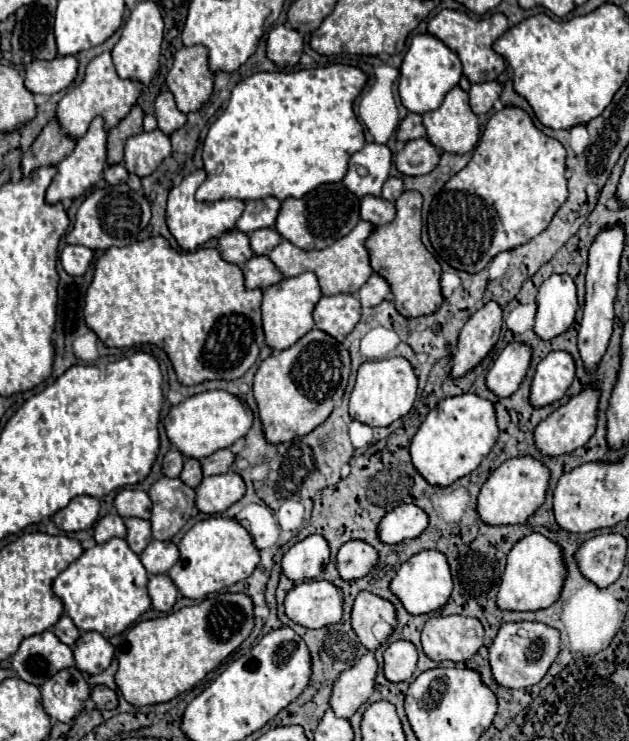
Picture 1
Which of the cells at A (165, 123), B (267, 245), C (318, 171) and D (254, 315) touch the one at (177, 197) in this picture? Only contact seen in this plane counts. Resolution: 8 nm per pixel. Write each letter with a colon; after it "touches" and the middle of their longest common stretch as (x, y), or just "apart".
A: apart
B: apart
C: touches (214, 200)
D: touches (192, 250)

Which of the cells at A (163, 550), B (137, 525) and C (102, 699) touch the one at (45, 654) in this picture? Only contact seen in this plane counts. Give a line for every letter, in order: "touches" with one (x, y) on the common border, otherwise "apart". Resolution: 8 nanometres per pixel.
A: apart
B: apart
C: apart

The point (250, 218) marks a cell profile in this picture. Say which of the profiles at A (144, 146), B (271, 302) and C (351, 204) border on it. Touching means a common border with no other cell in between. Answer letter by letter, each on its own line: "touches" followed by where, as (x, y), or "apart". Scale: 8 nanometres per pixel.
A: apart
B: apart
C: touches (278, 214)

